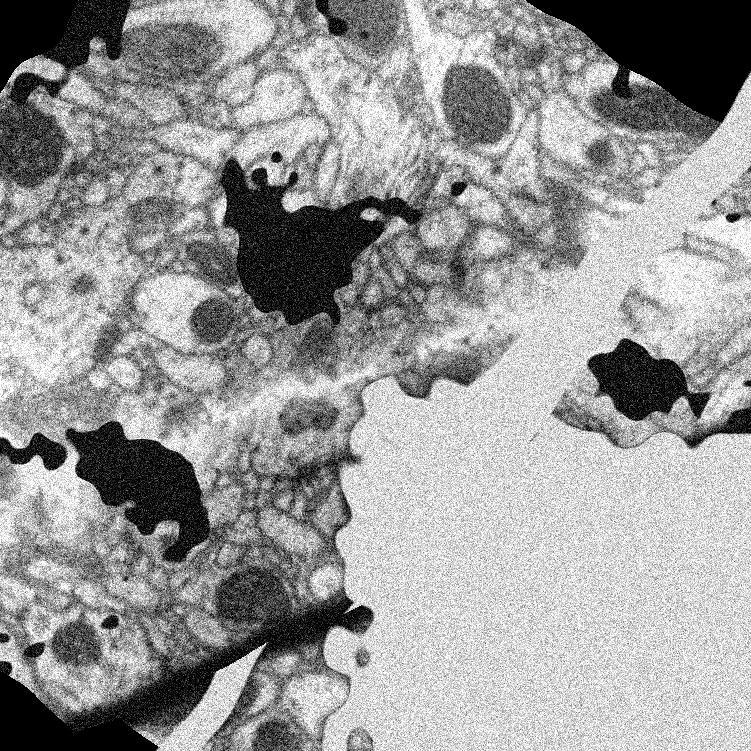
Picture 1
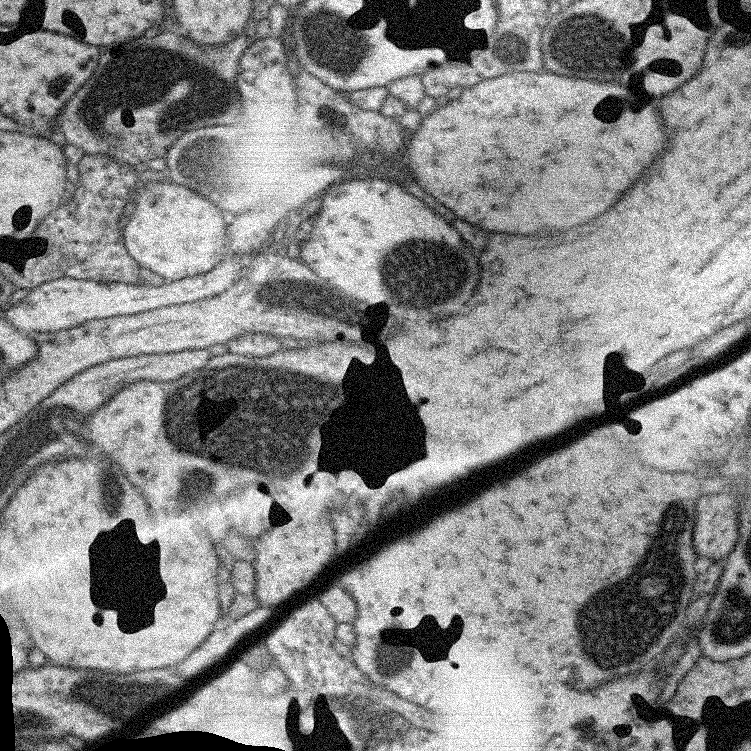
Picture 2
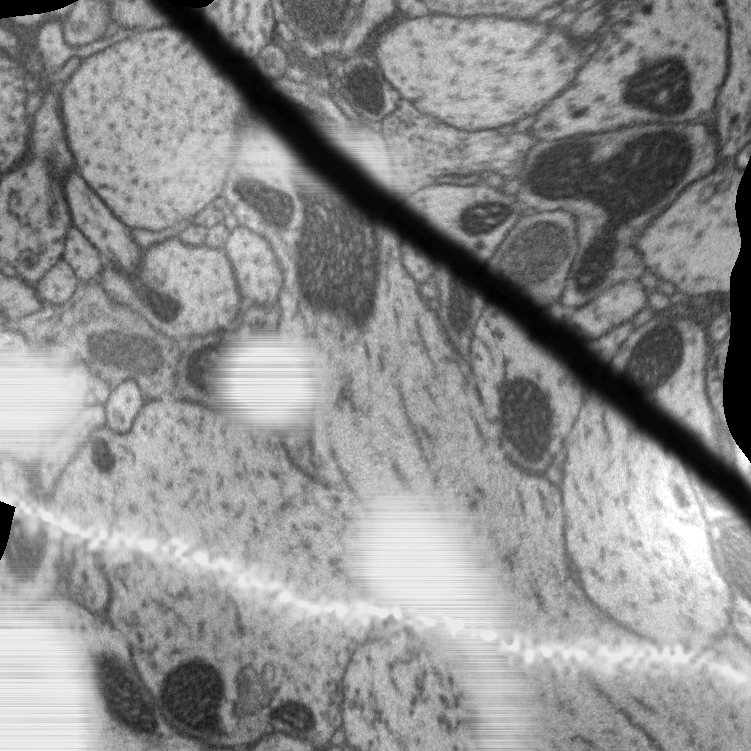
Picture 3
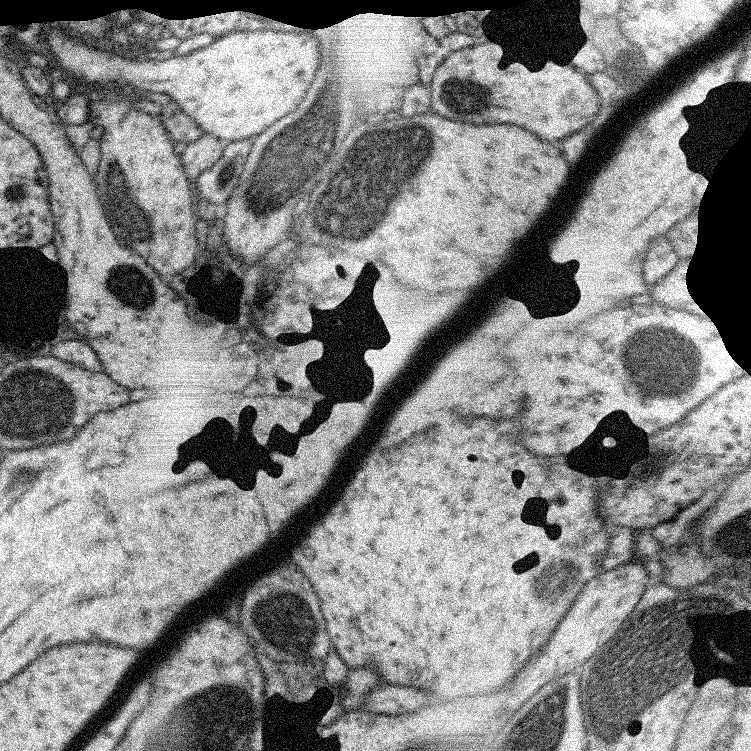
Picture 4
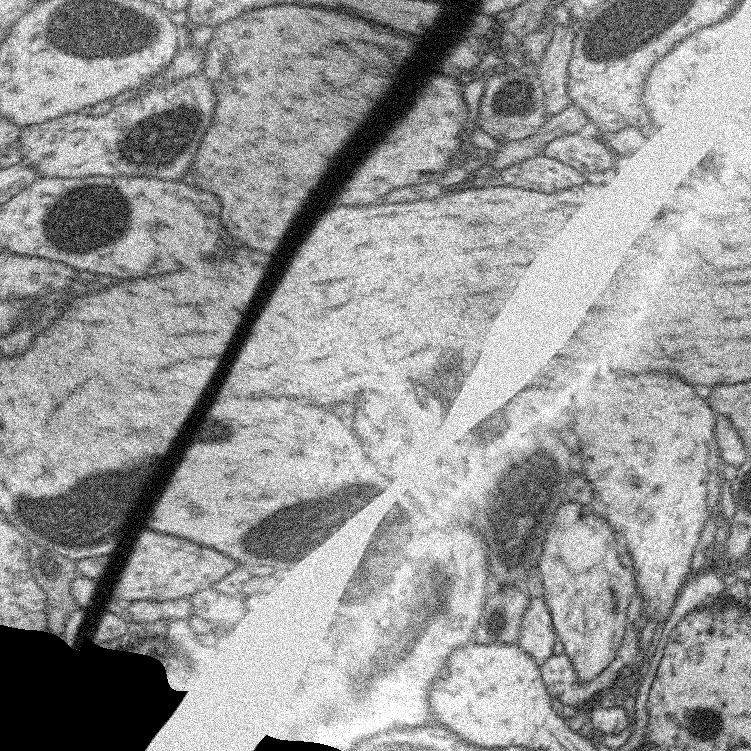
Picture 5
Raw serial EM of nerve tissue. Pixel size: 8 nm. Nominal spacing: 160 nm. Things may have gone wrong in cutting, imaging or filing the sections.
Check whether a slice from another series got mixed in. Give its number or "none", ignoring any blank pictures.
1

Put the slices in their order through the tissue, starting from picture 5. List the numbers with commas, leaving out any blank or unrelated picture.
5, 4, 3, 2

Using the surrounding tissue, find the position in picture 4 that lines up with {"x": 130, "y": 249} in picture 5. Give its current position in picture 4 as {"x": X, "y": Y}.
{"x": 594, "y": 347}

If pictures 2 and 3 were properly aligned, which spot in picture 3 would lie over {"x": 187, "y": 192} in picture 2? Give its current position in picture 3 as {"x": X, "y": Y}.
{"x": 487, "y": 244}

